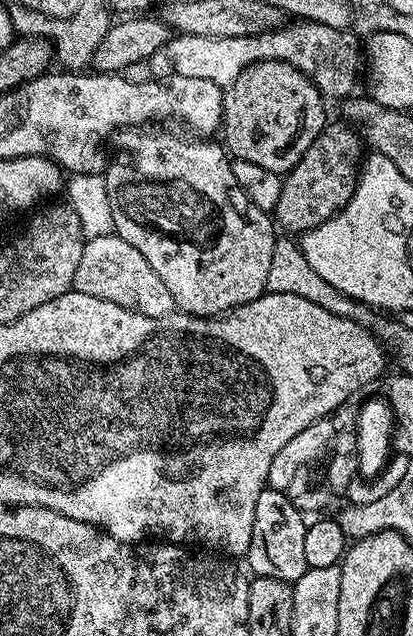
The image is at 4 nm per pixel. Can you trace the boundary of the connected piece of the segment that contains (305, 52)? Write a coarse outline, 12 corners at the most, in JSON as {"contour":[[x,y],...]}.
{"contour":[[293,20],[255,36],[177,34],[172,73],[229,87],[279,60],[329,100],[363,70],[358,35]]}

